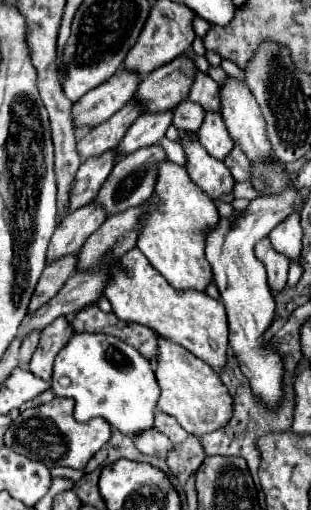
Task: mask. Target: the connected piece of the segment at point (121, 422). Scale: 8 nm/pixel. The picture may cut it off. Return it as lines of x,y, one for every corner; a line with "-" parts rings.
75,332
67,346
57,354
51,390
55,396
75,400
75,420
85,422
101,416
127,436
135,436
153,426
161,394
153,364
147,358
117,336
89,332

